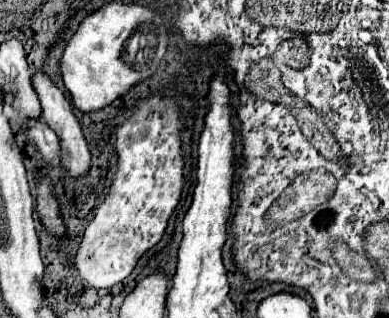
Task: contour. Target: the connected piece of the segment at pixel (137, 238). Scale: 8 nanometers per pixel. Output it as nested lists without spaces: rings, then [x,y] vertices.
[[[158,94],[148,97],[126,123],[122,123],[116,129],[116,153],[118,153],[118,171],[114,175],[112,187],[108,189],[108,197],[104,203],[96,209],[96,217],[88,225],[78,249],[72,255],[72,263],[80,277],[90,285],[90,287],[112,287],[122,281],[122,277],[128,277],[138,261],[150,247],[154,247],[166,229],[168,217],[172,215],[176,203],[180,201],[182,193],[182,157],[180,157],[180,115],[176,107],[168,109],[165,112],[168,99],[171,97],[162,97]]]

